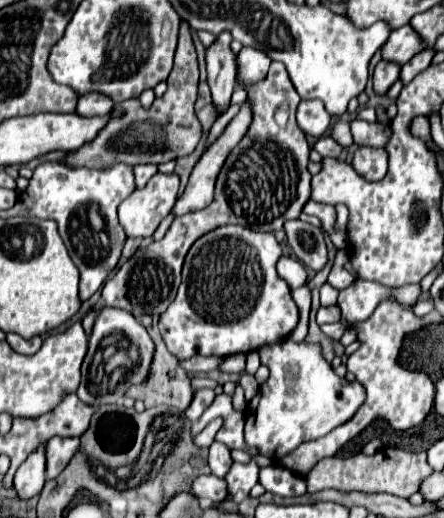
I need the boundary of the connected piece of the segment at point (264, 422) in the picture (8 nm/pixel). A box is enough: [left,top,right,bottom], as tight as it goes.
[245,340,365,462]

